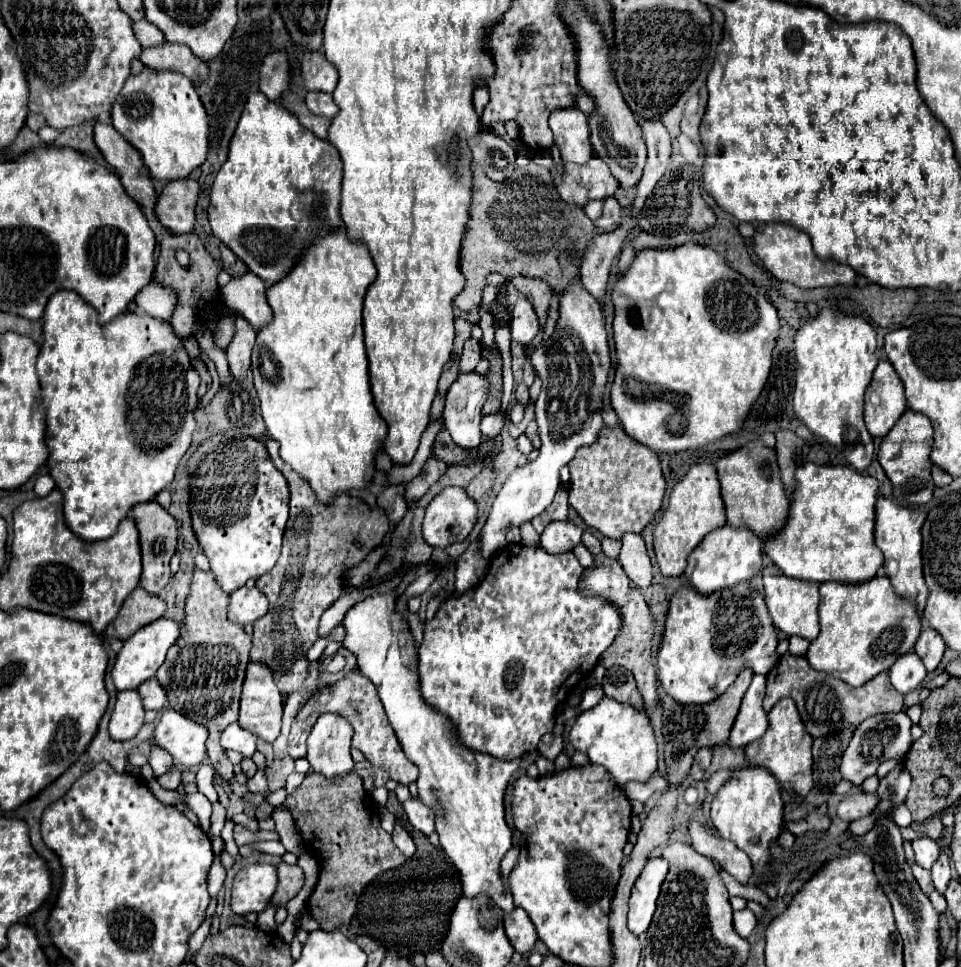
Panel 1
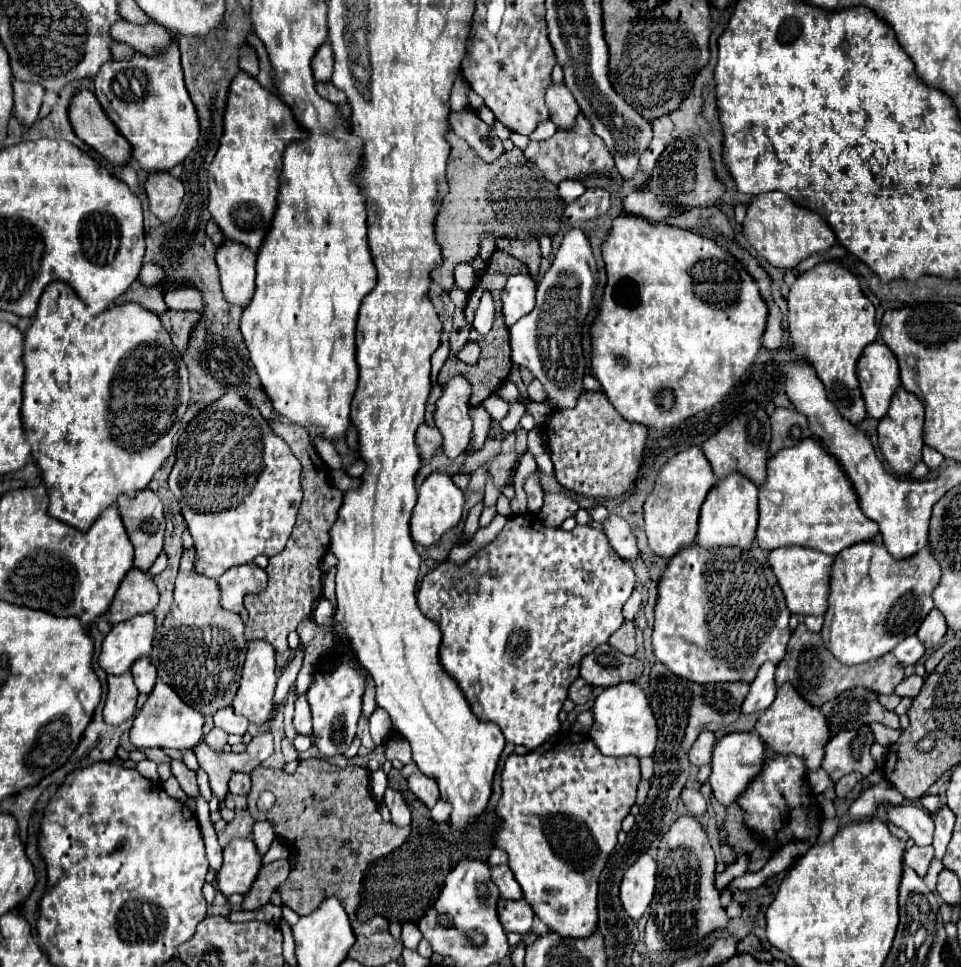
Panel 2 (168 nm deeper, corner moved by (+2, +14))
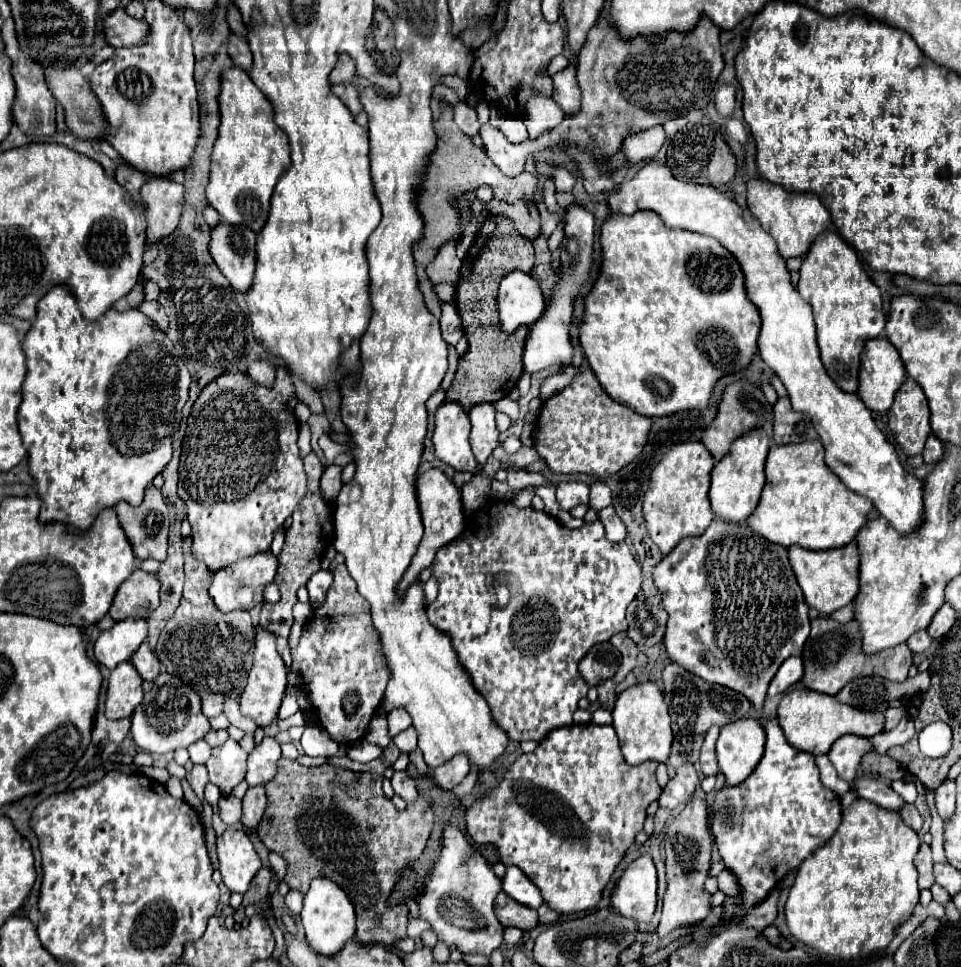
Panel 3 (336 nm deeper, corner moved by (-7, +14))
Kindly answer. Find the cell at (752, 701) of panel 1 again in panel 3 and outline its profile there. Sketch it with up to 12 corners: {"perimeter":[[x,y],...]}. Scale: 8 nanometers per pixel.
{"perimeter":[[801,656],[787,658],[769,684],[769,696],[803,678]]}

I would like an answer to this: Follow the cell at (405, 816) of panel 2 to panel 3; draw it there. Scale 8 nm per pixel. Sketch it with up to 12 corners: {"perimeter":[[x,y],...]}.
{"perimeter":[[395,772],[391,784],[405,802],[417,800],[417,788],[407,772]]}

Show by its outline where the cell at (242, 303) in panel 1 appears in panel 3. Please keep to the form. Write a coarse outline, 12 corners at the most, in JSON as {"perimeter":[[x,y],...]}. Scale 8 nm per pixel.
{"perimeter":[[219,222],[211,258],[237,292],[253,282],[255,232]]}

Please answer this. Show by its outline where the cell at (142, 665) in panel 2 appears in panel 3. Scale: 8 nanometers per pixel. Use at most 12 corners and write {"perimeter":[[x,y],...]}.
{"perimeter":[[147,642],[131,656],[143,680],[155,680],[161,662]]}

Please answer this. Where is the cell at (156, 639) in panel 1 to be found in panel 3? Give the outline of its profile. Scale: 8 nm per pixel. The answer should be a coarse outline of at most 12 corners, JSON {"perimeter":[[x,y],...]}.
{"perimeter":[[127,618],[101,632],[95,658],[111,670],[147,638],[147,620]]}

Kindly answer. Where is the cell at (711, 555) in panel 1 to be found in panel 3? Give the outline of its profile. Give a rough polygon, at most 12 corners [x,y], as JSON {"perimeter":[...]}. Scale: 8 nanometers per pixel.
{"perimeter":[[739,436],[711,470],[717,518],[745,522],[765,486],[769,436]]}

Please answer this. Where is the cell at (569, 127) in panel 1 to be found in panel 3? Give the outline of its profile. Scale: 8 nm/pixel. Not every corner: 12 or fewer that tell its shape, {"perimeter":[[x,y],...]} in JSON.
{"perimeter":[[575,64],[557,72],[553,100],[565,114],[581,106]]}

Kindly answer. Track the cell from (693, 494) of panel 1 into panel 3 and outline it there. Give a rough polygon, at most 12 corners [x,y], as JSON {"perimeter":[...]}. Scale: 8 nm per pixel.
{"perimeter":[[703,442],[663,454],[643,496],[651,540],[669,554],[715,518],[715,458]]}

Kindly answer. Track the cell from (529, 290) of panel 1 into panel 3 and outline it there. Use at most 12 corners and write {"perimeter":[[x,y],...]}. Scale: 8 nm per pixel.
{"perimeter":[[491,200],[485,210],[511,218],[525,238],[539,234],[541,220],[529,202]]}

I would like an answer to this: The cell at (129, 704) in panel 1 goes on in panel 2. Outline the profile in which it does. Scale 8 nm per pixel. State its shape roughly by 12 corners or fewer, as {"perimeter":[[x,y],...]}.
{"perimeter":[[130,672],[108,676],[104,722],[118,726],[136,712]]}

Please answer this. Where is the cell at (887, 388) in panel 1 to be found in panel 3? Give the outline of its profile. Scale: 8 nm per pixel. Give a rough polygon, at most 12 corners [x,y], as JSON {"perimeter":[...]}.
{"perimeter":[[887,338],[865,342],[857,396],[887,412],[905,366]]}

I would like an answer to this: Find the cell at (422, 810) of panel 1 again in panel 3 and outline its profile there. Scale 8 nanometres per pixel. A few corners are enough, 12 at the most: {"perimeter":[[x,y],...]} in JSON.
{"perimeter":[[457,754],[433,770],[433,780],[453,790],[469,774],[469,758]]}

